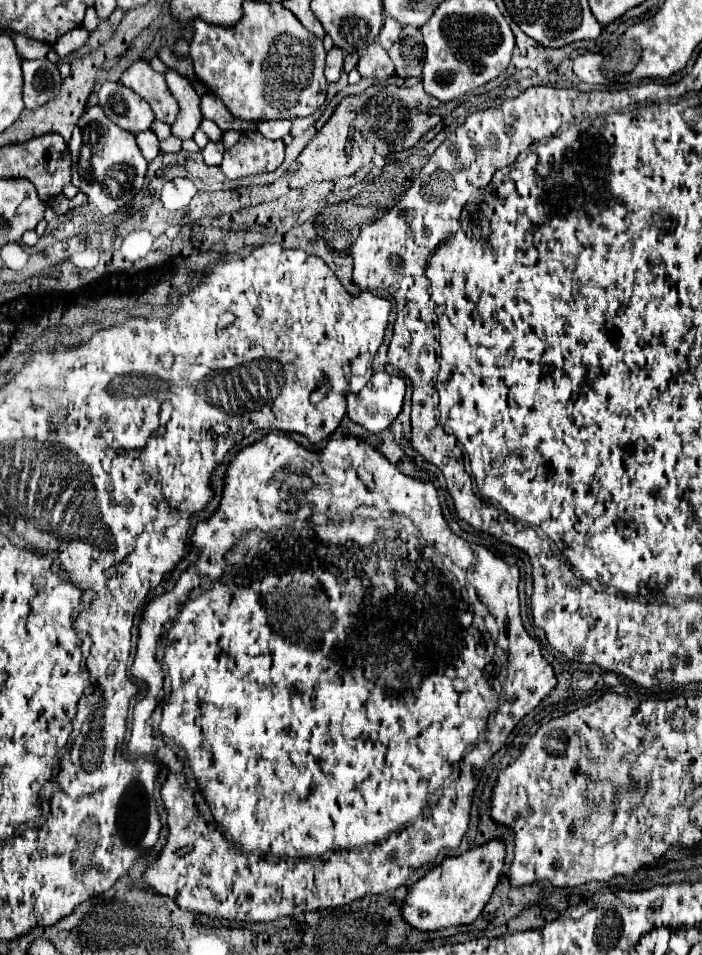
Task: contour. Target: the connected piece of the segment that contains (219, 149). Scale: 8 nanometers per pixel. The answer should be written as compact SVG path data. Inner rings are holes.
M209 142L205 148L203 148L203 158L205 158L205 164L213 164L213 166L219 166L221 160L223 160L223 142Z

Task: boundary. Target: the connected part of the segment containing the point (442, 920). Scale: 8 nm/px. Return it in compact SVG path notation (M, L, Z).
M489 840L459 856L447 856L439 866L421 876L401 902L401 914L407 924L417 930L439 930L449 926L471 924L479 918L483 906L491 898L503 870L503 844Z

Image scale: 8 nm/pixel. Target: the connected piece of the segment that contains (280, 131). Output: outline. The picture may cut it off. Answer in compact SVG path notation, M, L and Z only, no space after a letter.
M261 120L257 128L265 138L279 140L279 138L285 138L285 134L289 134L291 120Z

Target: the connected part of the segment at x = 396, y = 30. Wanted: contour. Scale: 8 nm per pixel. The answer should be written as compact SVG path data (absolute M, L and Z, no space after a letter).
M387 16L387 18L385 18L385 24L383 24L383 28L381 28L381 34L379 34L379 44L381 44L385 50L389 50L389 48L393 46L393 42L399 38L401 30L403 30L403 26L401 26L397 20L391 20L391 16Z

